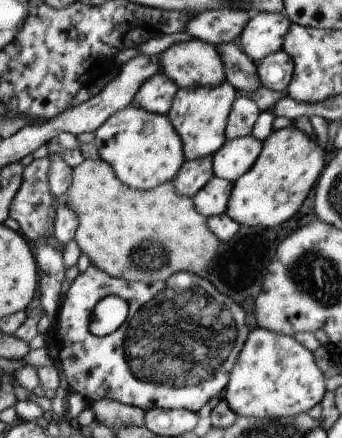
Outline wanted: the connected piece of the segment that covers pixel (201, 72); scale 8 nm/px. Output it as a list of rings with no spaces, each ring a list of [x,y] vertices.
[[[200,39],[174,43],[159,55],[161,72],[170,77],[181,88],[216,87],[228,81],[225,66],[217,47]]]

